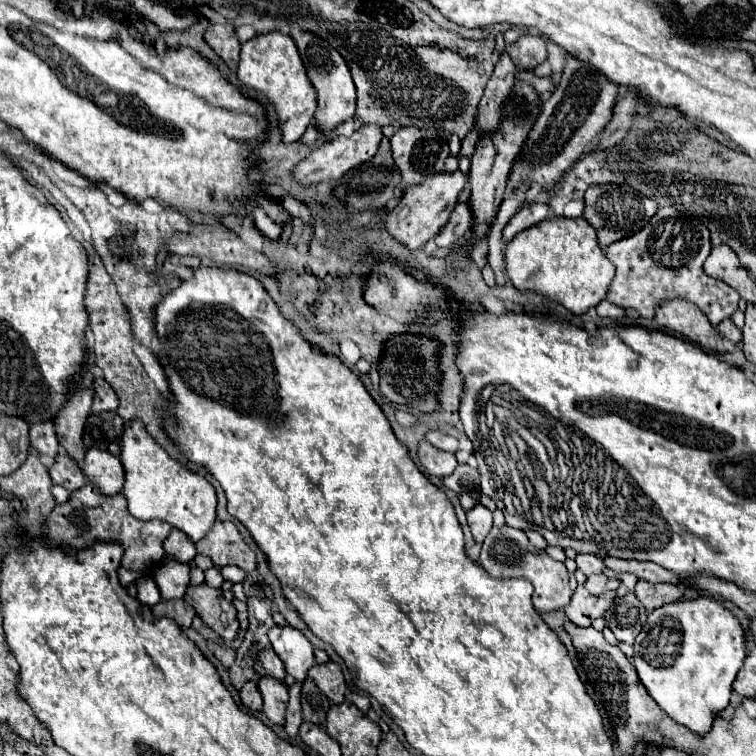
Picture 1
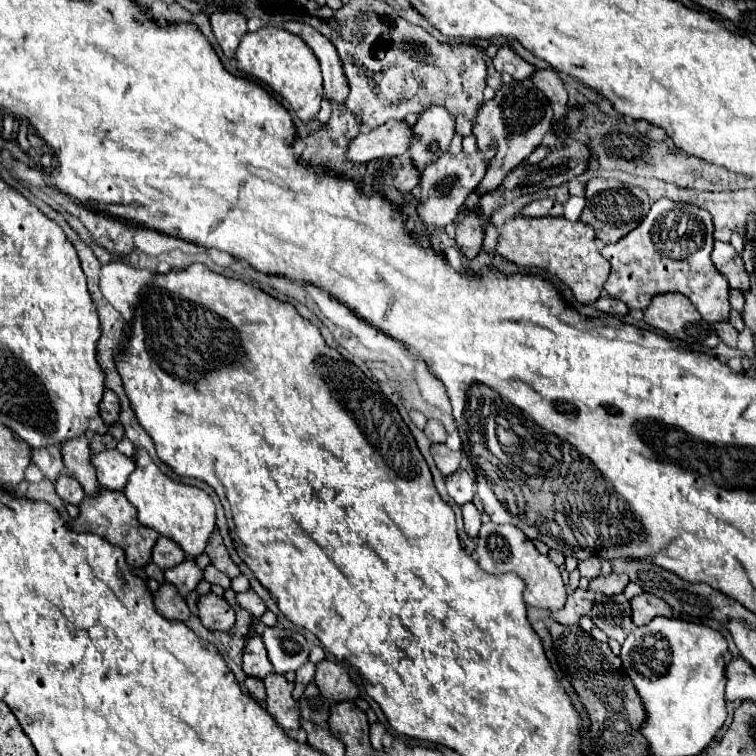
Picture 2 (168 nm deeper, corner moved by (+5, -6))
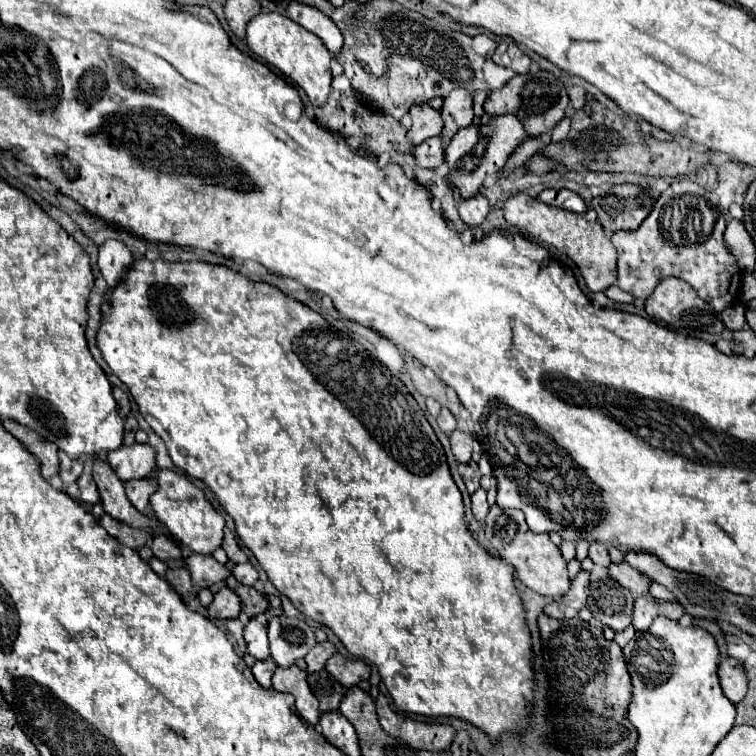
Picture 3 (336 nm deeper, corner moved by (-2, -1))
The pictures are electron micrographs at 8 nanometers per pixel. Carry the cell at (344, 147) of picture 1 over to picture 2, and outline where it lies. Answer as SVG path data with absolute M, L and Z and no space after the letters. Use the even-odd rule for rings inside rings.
M389 120L383 126L377 126L369 132L361 132L353 140L349 140L345 158L347 162L361 166L375 158L385 156L401 156L409 148L411 130L405 122Z

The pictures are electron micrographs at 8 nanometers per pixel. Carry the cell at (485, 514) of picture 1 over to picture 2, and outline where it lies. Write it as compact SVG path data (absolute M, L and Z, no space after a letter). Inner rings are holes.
M473 502L465 504L463 508L463 522L465 522L465 532L469 538L475 538L479 534L479 528L481 528L481 512L475 508Z

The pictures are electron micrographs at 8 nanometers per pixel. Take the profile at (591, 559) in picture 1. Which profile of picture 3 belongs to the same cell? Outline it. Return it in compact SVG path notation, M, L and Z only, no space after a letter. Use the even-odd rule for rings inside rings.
M592 543L588 557L590 557L596 565L600 565L600 567L604 567L604 569L610 565L610 555L608 555L608 549L606 549L604 543Z

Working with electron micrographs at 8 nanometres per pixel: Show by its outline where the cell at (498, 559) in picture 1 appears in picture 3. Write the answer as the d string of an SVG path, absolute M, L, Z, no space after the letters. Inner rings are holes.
M492 505L490 513L486 517L486 539L494 545L494 549L500 553L500 557L514 565L518 579L530 587L532 591L548 597L562 597L570 589L568 569L566 561L560 553L560 549L550 541L548 533L532 533L526 525L524 513L518 509L504 511L502 507Z

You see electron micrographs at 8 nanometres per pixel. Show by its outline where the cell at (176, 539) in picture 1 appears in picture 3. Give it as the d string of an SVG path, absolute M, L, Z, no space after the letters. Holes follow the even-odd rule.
M158 533L158 535L152 537L150 549L152 549L154 557L158 557L160 561L170 561L170 559L180 559L182 557L180 547L170 537L166 537L162 533Z

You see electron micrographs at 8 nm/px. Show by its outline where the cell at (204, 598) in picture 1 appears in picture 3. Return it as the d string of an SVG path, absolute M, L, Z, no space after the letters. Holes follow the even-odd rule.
M222 587L208 607L208 617L212 621L224 621L234 619L238 615L240 615L240 597L232 589Z

